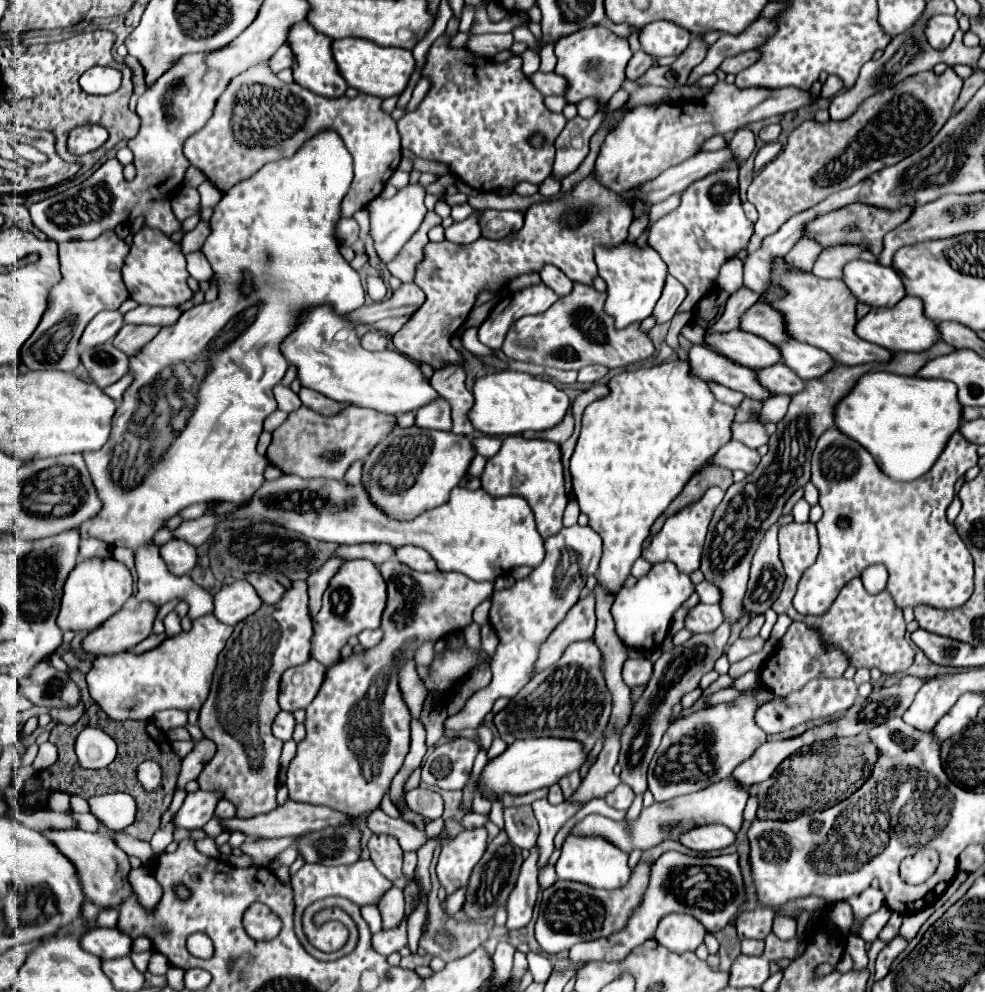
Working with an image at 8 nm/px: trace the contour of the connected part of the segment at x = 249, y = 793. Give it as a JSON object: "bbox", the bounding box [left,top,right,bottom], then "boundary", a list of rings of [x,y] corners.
{"bbox":[198,580,312,818],"boundary":[[[296,580],[292,590],[284,594],[284,598],[276,606],[262,604],[262,610],[240,622],[232,636],[226,642],[218,658],[218,666],[212,680],[212,690],[208,700],[200,710],[198,726],[206,738],[216,744],[214,758],[204,766],[202,774],[198,776],[198,784],[206,792],[220,792],[222,798],[230,800],[236,806],[238,818],[252,818],[258,814],[266,814],[276,808],[276,790],[278,790],[278,758],[282,752],[282,740],[274,738],[272,722],[280,712],[278,706],[278,684],[284,670],[290,666],[304,664],[310,658],[312,646],[312,618],[308,612],[308,592],[306,582]]]}

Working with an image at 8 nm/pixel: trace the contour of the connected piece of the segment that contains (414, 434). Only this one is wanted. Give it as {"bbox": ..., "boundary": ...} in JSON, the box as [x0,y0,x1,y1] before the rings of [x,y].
{"bbox":[362,426,474,522],"boundary":[[[418,426],[396,428],[364,460],[362,486],[382,514],[406,522],[444,504],[450,490],[466,474],[474,454],[470,438],[466,436],[440,430],[420,430]]]}

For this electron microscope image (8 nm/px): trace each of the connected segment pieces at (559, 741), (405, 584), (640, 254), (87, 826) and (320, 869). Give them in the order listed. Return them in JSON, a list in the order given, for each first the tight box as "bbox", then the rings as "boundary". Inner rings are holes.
[{"bbox":[480,738,586,798],"boundary":[[[528,738],[516,740],[512,746],[506,748],[504,754],[490,760],[480,776],[480,792],[488,798],[502,796],[504,792],[512,794],[528,794],[538,788],[550,788],[558,784],[558,780],[570,772],[580,770],[586,762],[586,750],[576,740],[566,738]]]},{"bbox":[286,558,494,816],"boundary":[[[394,558],[384,562],[380,572],[388,584],[388,606],[382,618],[384,638],[380,646],[366,650],[364,654],[352,654],[326,670],[320,694],[306,708],[306,738],[298,744],[298,752],[290,762],[286,780],[290,800],[330,806],[352,816],[362,816],[380,806],[392,778],[402,768],[410,750],[410,710],[398,686],[398,672],[406,662],[410,662],[410,658],[414,658],[422,644],[438,642],[444,636],[470,626],[474,608],[494,592],[492,582],[472,582],[468,576],[458,572],[424,574],[396,562]]]},{"bbox":[596,242,666,328],"boundary":[[[620,242],[618,246],[596,246],[598,274],[606,282],[606,312],[616,318],[618,328],[626,328],[632,322],[648,318],[662,294],[666,280],[666,264],[652,246],[638,246],[638,242]]]},{"bbox":[74,814,102,832],"boundary":[[[74,814],[76,820],[78,820],[78,828],[86,832],[98,832],[102,822],[96,818],[96,816],[90,816],[90,814]]]},{"bbox":[292,860,392,942],"boundary":[[[358,860],[350,866],[322,866],[322,864],[304,864],[294,876],[292,876],[292,884],[294,884],[294,898],[296,898],[296,908],[294,912],[294,926],[296,926],[296,936],[300,942],[308,940],[304,930],[302,929],[302,916],[306,908],[314,902],[314,900],[322,900],[322,898],[330,898],[330,896],[342,896],[348,898],[352,902],[356,902],[358,906],[364,904],[376,904],[378,898],[392,888],[392,882],[386,880],[376,866],[370,860]]]}]

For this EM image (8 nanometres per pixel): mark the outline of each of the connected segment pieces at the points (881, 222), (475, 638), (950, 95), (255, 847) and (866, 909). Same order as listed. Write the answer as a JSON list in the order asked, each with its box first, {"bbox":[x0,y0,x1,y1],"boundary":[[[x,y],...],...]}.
[{"bbox":[804,204,912,256],"boundary":[[[848,204],[838,210],[828,212],[828,214],[812,218],[812,222],[808,222],[804,228],[804,236],[816,240],[824,250],[832,248],[832,246],[840,246],[840,244],[856,244],[856,246],[870,250],[874,256],[878,256],[882,250],[884,234],[888,234],[890,230],[894,230],[896,226],[906,222],[910,214],[912,214],[912,208],[902,208],[902,210],[890,212],[890,210],[872,208],[868,204]]]},{"bbox":[464,624,482,652],"boundary":[[[474,624],[470,626],[468,630],[464,630],[464,636],[466,636],[466,646],[474,652],[480,652],[482,650],[482,640],[480,640],[480,626]]]},{"bbox":[748,66,962,254],"boundary":[[[952,66],[940,76],[920,72],[868,98],[864,102],[864,120],[860,120],[860,110],[856,110],[856,114],[844,122],[830,120],[818,124],[812,120],[796,128],[788,138],[788,146],[764,166],[748,188],[748,202],[752,202],[760,214],[748,244],[748,254],[756,252],[762,240],[780,230],[794,214],[816,206],[836,190],[862,182],[870,174],[904,160],[928,144],[952,116],[960,90],[962,78]]]},{"bbox":[240,836,300,866],"boundary":[[[286,836],[286,838],[272,838],[272,840],[260,840],[260,842],[252,842],[252,840],[246,840],[240,848],[244,854],[252,856],[254,860],[254,866],[268,866],[270,862],[270,856],[276,856],[280,854],[284,848],[288,846],[296,846],[300,840],[300,836]]]},{"bbox":[846,886,884,936],"boundary":[[[870,886],[870,888],[866,888],[860,896],[856,894],[856,896],[848,898],[846,902],[852,906],[852,912],[854,912],[854,924],[852,924],[850,932],[852,932],[854,936],[858,936],[860,924],[862,924],[870,914],[878,912],[878,910],[884,906],[884,896],[882,896],[880,890],[876,890],[874,886]]]}]

